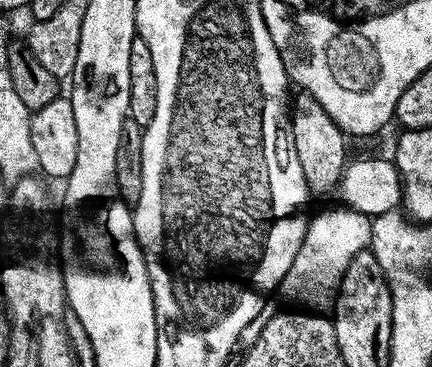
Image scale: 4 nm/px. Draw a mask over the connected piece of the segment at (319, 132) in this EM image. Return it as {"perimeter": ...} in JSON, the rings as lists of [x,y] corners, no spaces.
{"perimeter":[[[303,90],[297,91],[291,101],[290,119],[294,150],[298,150],[298,162],[302,162],[302,174],[308,183],[309,193],[328,192],[331,188],[333,191],[344,176],[345,167],[350,160],[348,148],[344,145],[346,134],[336,125],[334,118],[330,118],[330,114],[322,110],[322,102]]]}

